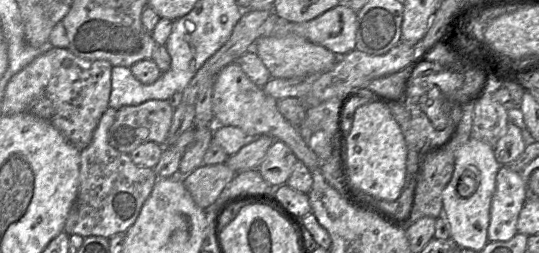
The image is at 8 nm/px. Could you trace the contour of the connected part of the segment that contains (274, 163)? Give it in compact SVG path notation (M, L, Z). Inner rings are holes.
M275 140L258 169L267 183L279 187L287 184L297 160L298 158L288 145Z

